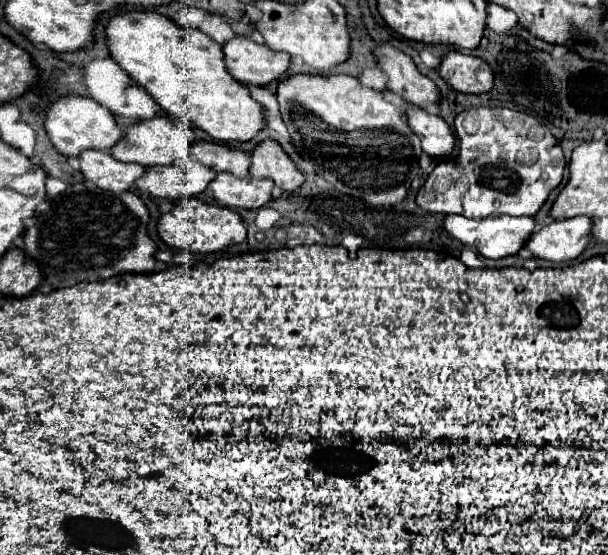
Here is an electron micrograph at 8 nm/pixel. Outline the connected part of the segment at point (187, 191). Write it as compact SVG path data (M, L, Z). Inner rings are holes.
M188 158L186 162L178 162L174 166L146 168L146 174L136 182L136 186L138 190L150 192L160 198L184 200L204 192L214 176L214 170L202 166L200 162L194 162L194 158Z

